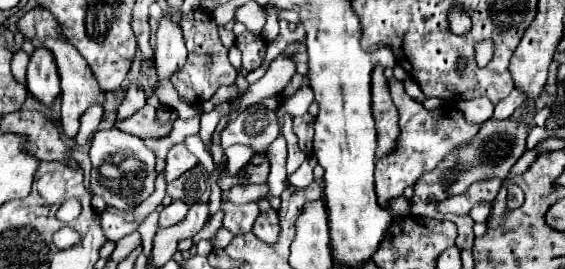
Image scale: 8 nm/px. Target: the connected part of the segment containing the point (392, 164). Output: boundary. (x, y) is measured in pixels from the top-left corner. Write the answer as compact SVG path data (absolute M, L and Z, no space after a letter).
M396 78L390 80L390 94L400 112L400 138L396 142L396 152L376 160L376 194L378 202L388 208L388 198L402 196L406 186L412 186L422 172L436 168L436 164L448 154L448 150L456 148L462 142L468 142L472 134L478 132L476 124L468 124L464 114L450 104L442 104L436 110L426 110L420 102L412 100L406 92L402 82Z

